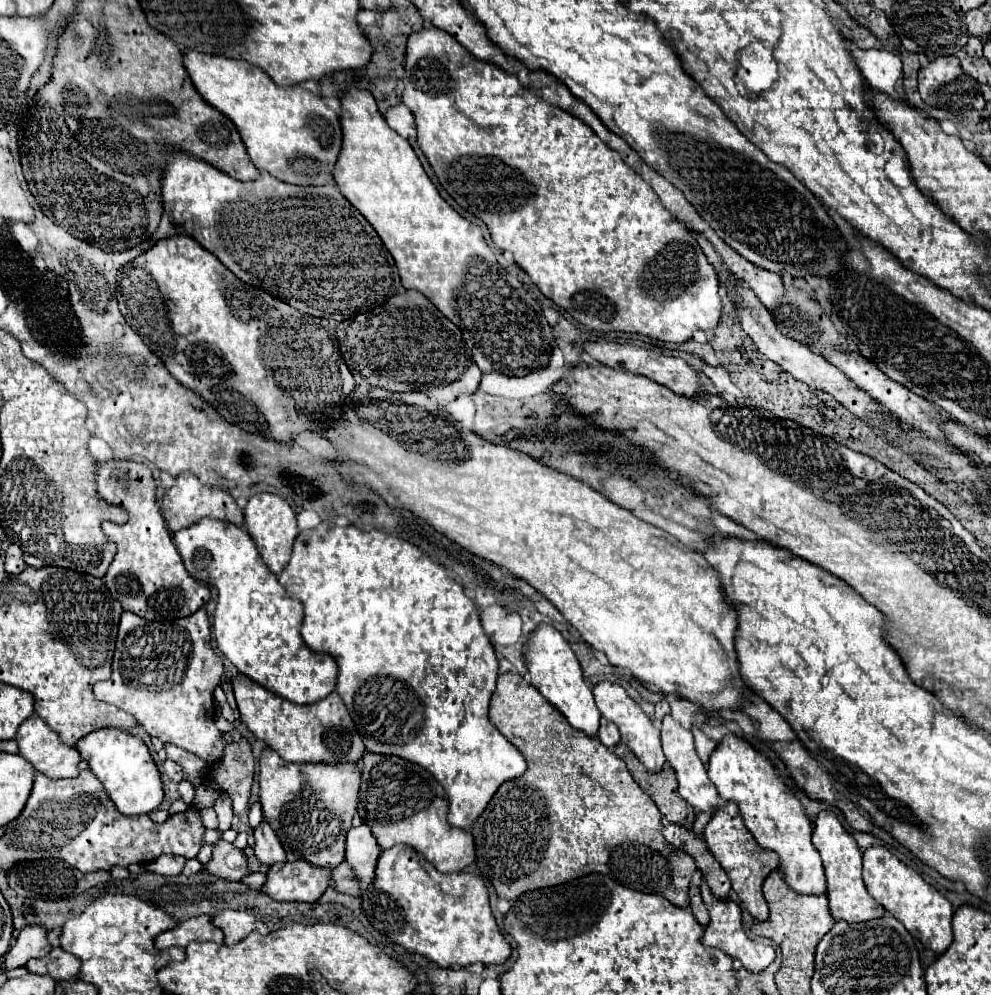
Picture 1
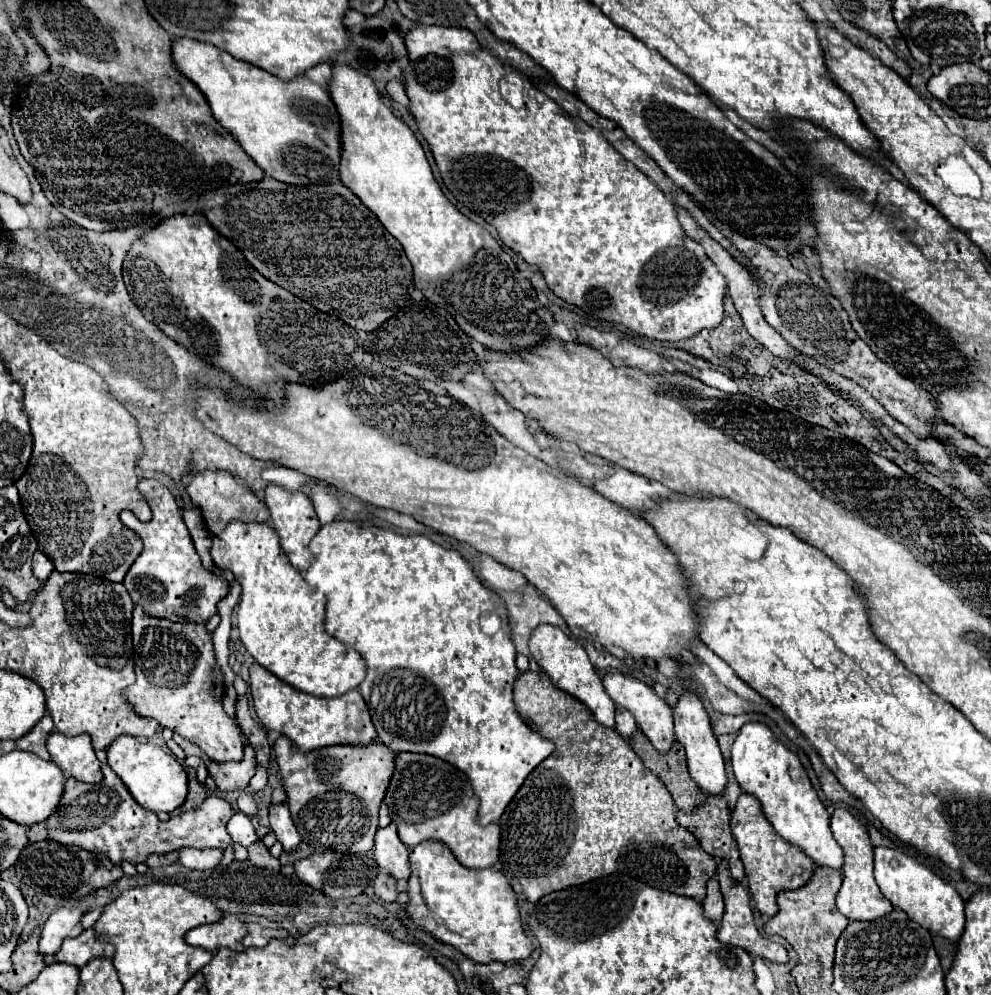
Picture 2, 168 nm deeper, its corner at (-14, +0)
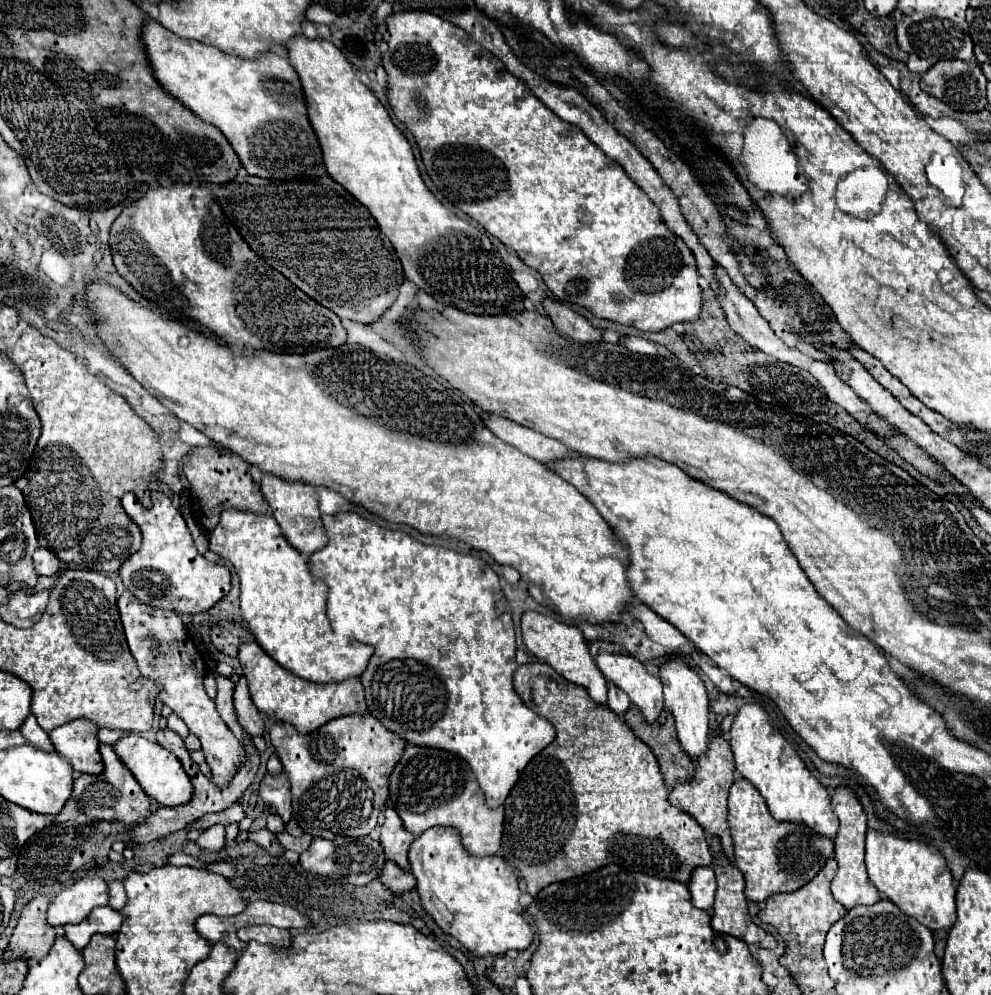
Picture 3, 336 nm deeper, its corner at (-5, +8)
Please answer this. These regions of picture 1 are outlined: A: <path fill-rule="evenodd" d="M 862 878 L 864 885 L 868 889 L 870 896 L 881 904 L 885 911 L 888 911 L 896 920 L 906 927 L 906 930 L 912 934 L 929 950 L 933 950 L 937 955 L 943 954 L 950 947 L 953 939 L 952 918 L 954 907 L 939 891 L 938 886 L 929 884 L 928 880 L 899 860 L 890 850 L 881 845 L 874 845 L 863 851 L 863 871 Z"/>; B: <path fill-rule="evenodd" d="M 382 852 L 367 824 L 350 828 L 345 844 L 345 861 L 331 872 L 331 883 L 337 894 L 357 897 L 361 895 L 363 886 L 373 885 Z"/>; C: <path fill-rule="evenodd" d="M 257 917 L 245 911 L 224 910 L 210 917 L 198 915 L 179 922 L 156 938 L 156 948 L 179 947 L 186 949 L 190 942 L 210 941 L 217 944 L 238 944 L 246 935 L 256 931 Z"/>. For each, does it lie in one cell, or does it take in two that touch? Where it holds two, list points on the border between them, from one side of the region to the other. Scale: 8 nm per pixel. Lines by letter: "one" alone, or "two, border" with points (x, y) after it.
A: one
B: two, border (345, 860), (353, 873), (362, 886)
C: two, border (211, 917), (210, 920), (223, 934), (225, 943)

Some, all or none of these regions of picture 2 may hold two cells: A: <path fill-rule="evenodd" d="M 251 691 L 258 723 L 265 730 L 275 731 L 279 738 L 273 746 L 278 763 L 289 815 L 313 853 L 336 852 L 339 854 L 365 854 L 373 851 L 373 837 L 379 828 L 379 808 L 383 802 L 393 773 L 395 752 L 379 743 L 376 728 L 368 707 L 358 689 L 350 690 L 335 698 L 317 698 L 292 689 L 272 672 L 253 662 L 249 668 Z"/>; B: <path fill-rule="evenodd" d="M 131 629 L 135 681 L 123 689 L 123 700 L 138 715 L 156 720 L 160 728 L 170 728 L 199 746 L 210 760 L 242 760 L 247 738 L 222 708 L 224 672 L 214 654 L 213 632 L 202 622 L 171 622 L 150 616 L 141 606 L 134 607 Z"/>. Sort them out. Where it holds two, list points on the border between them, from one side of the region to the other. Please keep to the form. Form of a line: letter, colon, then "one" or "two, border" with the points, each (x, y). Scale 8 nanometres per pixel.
A: two, border (279, 735), (285, 735), (301, 751), (305, 752), (327, 745), (368, 745), (377, 739)
B: one

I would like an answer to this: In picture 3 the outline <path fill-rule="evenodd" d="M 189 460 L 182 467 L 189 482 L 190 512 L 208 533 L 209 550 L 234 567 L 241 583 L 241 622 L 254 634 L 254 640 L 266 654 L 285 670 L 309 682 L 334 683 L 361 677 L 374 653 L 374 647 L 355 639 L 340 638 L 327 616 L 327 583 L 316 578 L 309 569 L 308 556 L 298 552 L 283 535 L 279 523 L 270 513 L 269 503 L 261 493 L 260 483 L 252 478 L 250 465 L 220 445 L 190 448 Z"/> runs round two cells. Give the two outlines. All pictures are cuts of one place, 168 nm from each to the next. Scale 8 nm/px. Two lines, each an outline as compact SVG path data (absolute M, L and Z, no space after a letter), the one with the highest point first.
M220 445L195 446L186 455L189 460L181 464L181 467L191 486L190 512L206 532L217 527L221 513L226 508L237 508L260 515L270 513L269 503L261 493L260 483L252 478L250 465L239 455Z
M226 508L217 527L207 532L209 550L234 567L241 583L241 622L254 634L254 640L266 654L285 670L309 682L334 683L361 677L374 653L374 647L355 639L340 638L333 631L327 616L327 583L316 578L309 569L308 556L298 552L283 535L279 523L271 513L254 514L237 508Z

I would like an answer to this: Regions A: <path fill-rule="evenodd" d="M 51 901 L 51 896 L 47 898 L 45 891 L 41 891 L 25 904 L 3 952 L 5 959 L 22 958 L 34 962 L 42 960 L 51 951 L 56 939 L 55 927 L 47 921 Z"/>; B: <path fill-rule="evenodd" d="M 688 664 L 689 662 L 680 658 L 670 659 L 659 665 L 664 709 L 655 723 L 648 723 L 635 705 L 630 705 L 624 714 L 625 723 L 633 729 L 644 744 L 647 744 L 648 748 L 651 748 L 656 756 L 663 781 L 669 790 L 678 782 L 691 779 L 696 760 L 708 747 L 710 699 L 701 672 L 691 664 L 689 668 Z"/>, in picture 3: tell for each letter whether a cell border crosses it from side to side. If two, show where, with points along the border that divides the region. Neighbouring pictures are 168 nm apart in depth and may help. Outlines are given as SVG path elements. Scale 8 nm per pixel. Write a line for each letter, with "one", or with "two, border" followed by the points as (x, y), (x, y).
A: one
B: two, border (664, 709), (673, 717), (680, 747), (695, 761)

